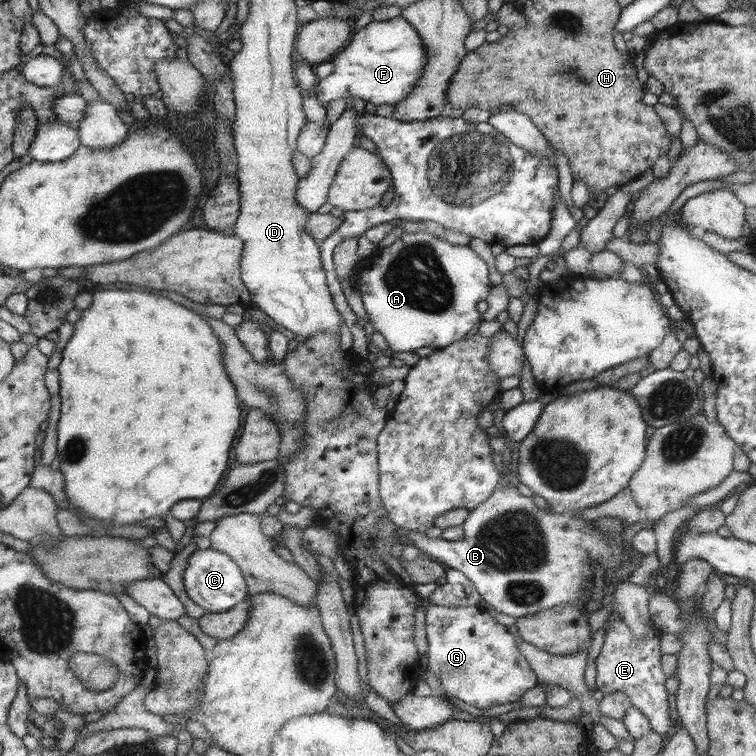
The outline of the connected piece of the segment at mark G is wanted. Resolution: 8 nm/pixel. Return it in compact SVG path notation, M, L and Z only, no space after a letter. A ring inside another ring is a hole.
M431 604L425 610L425 638L427 641L427 666L429 676L435 676L439 682L438 695L445 699L455 698L482 711L489 706L499 706L515 702L523 692L535 687L537 679L525 658L519 653L515 639L508 628L495 621L489 610L477 606L445 607Z

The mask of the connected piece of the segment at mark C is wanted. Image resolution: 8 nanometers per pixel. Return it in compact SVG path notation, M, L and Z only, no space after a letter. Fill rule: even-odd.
M211 548L197 549L190 558L182 574L182 584L189 599L203 608L205 613L220 613L230 610L247 598L245 576L228 555Z

